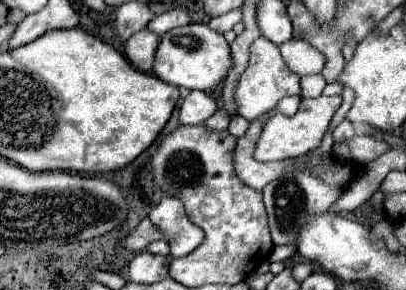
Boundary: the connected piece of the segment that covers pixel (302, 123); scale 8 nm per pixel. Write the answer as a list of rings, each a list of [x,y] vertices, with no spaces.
[[[318,96],[318,98],[302,98],[300,102],[300,108],[294,116],[282,116],[282,114],[276,114],[272,116],[264,130],[262,130],[262,136],[256,144],[256,160],[260,162],[276,162],[276,160],[286,160],[286,158],[298,158],[298,156],[304,156],[312,150],[316,150],[320,144],[322,144],[322,138],[330,126],[330,120],[334,116],[334,112],[340,108],[342,104],[342,98],[340,96]]]

